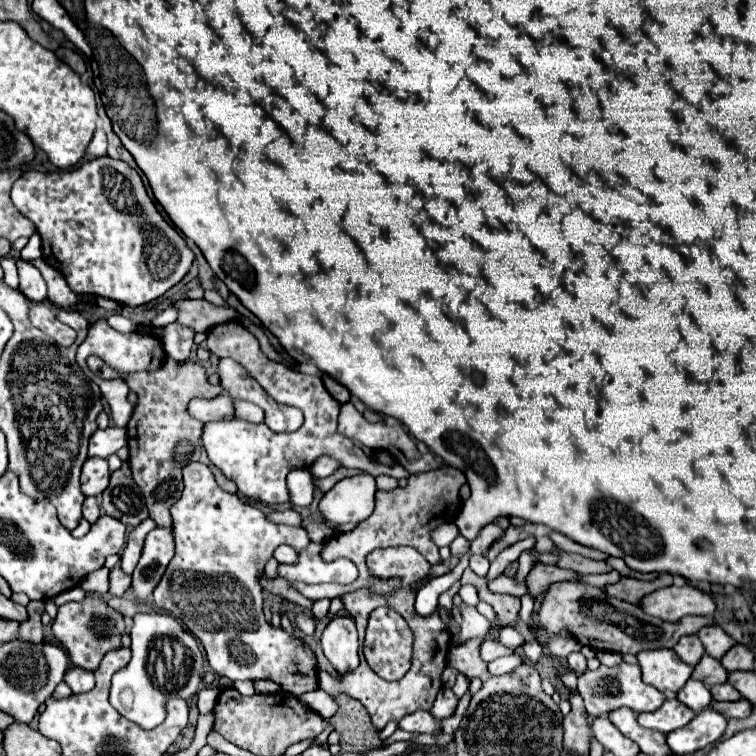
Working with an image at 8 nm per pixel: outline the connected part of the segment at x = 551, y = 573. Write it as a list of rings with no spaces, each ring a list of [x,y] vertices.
[[[537,564],[527,576],[527,594],[535,600],[541,594],[545,594],[551,584],[565,582],[565,580],[579,580],[579,574],[573,570],[561,570],[549,564]]]

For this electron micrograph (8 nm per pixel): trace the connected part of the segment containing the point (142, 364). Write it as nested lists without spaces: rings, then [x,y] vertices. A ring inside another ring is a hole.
[[[99,320],[95,324],[91,324],[89,328],[89,334],[87,334],[87,340],[79,346],[77,350],[77,364],[79,368],[87,374],[87,364],[85,364],[85,358],[89,354],[97,354],[99,358],[103,358],[111,368],[115,368],[117,372],[121,374],[127,374],[127,372],[151,372],[151,370],[157,370],[161,368],[163,360],[165,360],[165,352],[163,352],[163,346],[145,346],[145,344],[161,344],[155,336],[145,336],[145,334],[137,334],[137,332],[131,332],[131,334],[121,334],[117,330],[113,330],[105,320]],[[121,344],[131,344],[131,346],[121,346]]]

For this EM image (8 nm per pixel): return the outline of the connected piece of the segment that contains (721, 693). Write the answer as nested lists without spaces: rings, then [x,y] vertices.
[[[727,682],[713,686],[711,688],[711,694],[713,694],[713,700],[719,700],[719,702],[725,702],[725,700],[729,700],[729,702],[741,700],[741,694],[733,686],[729,686]]]

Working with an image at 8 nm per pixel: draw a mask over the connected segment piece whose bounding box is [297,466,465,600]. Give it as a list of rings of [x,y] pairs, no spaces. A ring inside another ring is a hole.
[[[441,466],[437,470],[421,472],[409,476],[409,484],[405,488],[395,488],[389,492],[377,492],[375,494],[375,510],[373,514],[361,522],[355,530],[351,532],[341,532],[333,538],[327,540],[323,558],[325,560],[335,560],[335,558],[349,558],[355,562],[359,568],[359,578],[349,584],[349,586],[299,586],[297,592],[301,592],[309,600],[319,600],[319,598],[337,598],[349,592],[355,592],[357,588],[369,586],[373,592],[389,592],[397,588],[397,580],[375,580],[365,564],[365,556],[373,552],[375,548],[391,548],[391,546],[411,546],[417,552],[421,552],[429,564],[439,564],[439,548],[431,542],[431,530],[435,530],[441,522],[453,520],[457,514],[457,508],[461,504],[459,500],[459,488],[465,484],[465,474],[457,468],[451,466]]]

